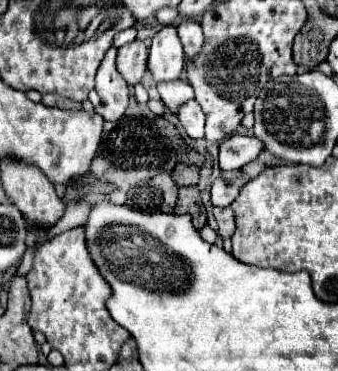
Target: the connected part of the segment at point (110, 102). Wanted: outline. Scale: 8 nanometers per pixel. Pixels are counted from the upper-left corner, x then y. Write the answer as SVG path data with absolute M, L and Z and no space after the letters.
M110 48L104 54L100 68L96 72L96 92L102 100L96 112L104 116L104 120L122 118L128 108L128 98L130 98L128 84L122 78L122 74L116 70L114 60L116 60L116 48Z

